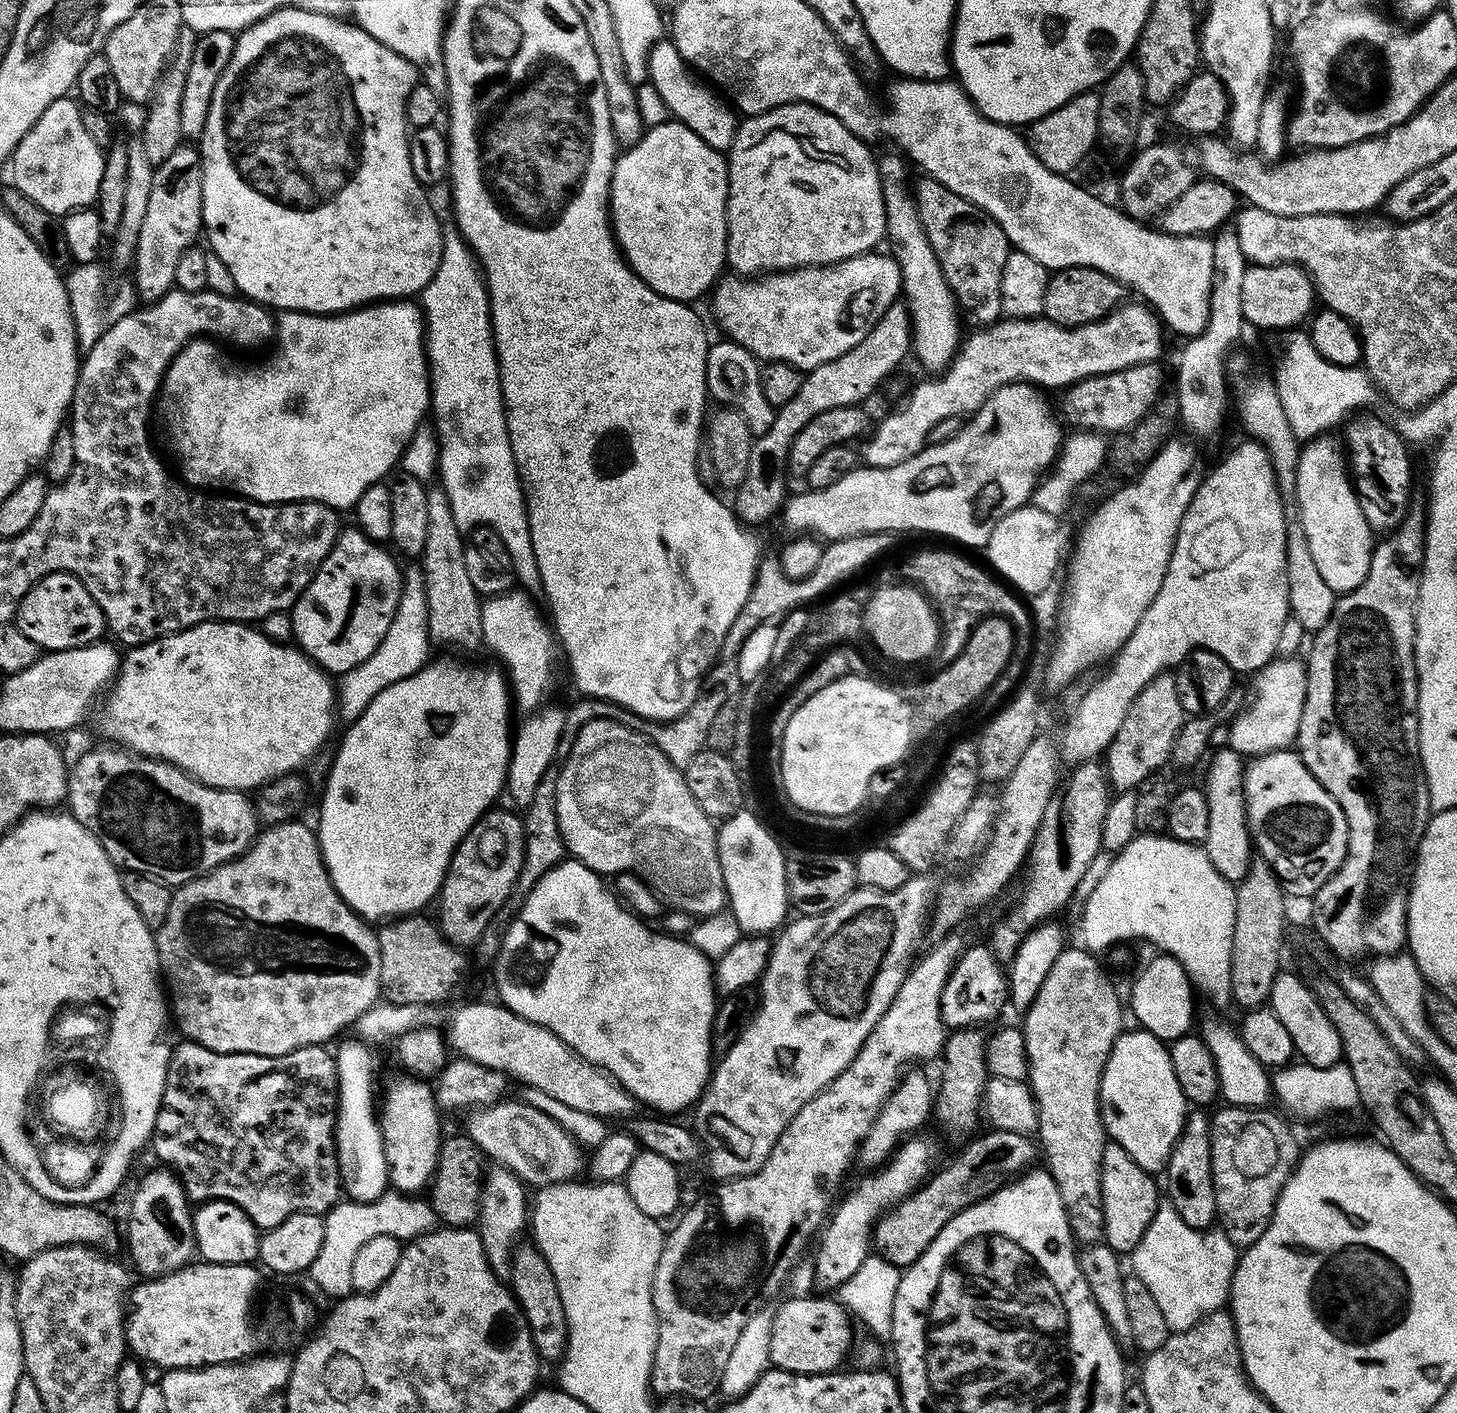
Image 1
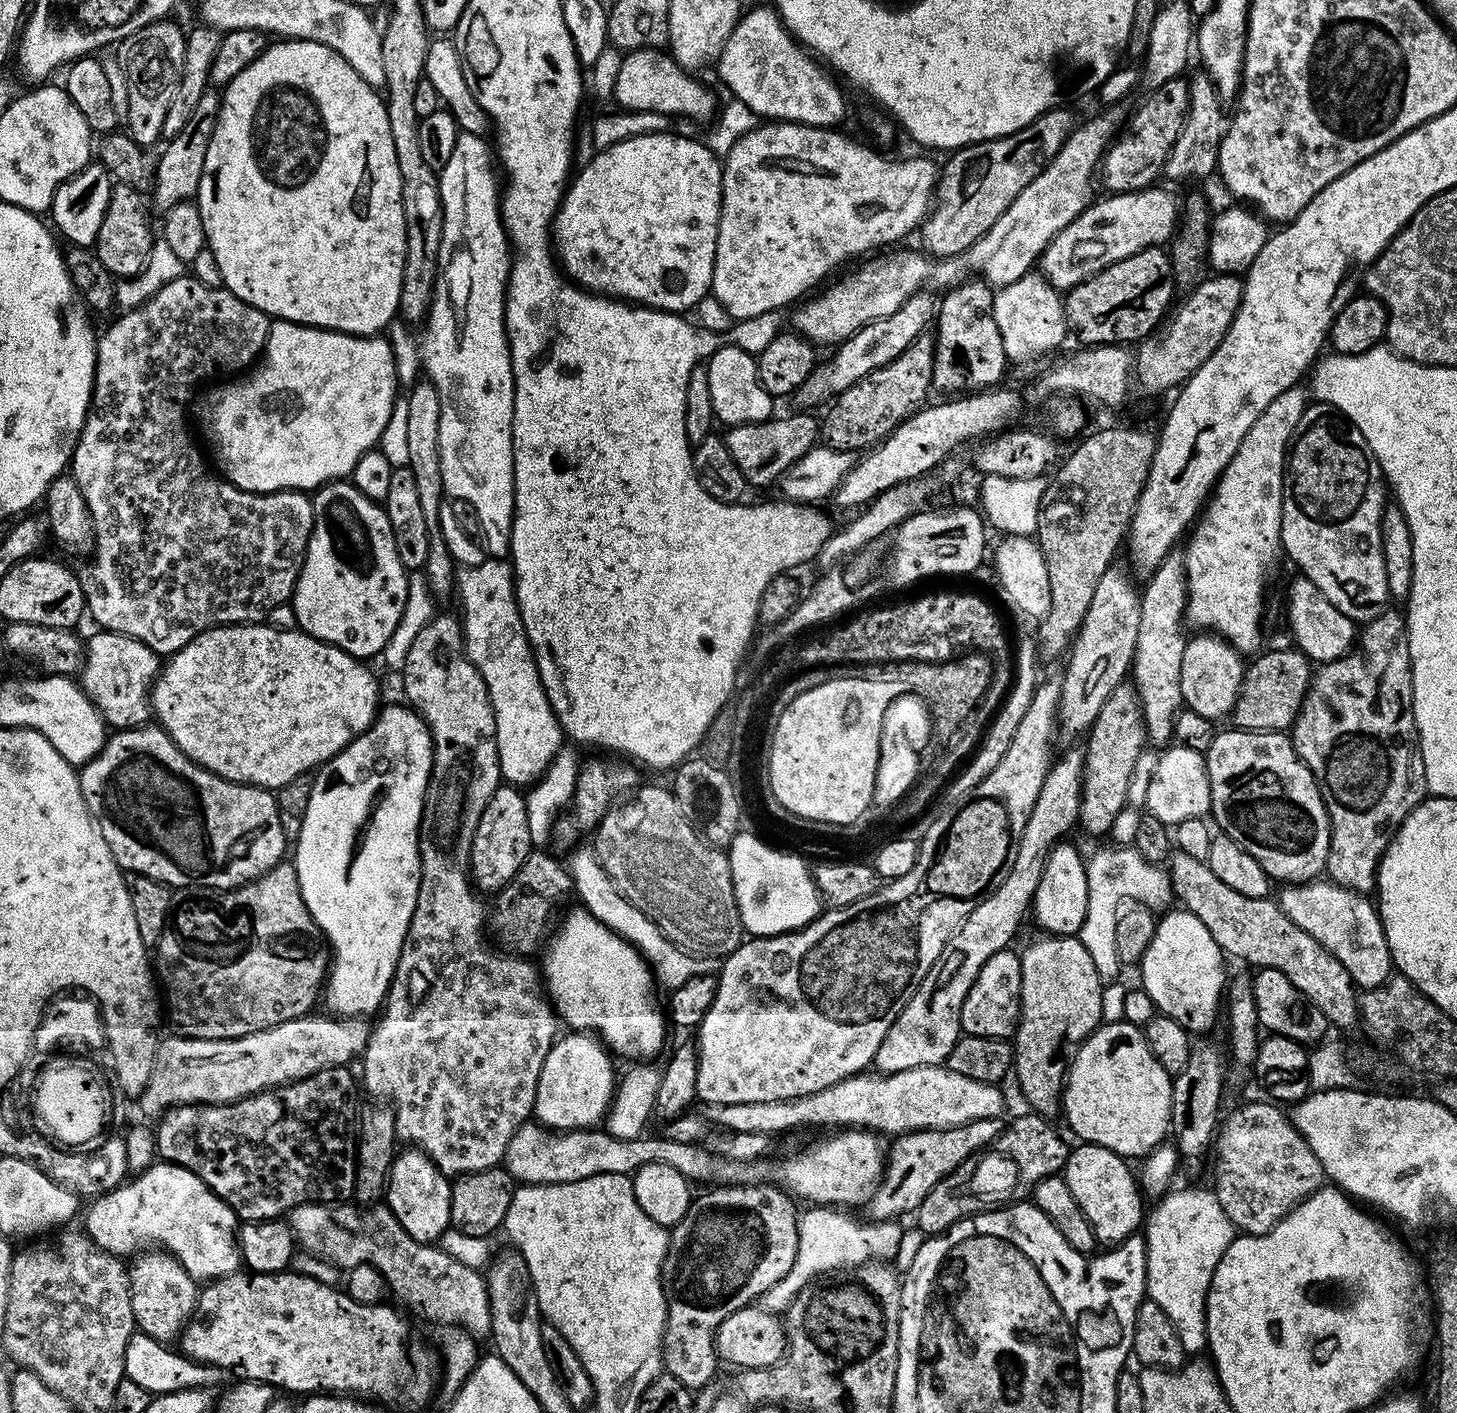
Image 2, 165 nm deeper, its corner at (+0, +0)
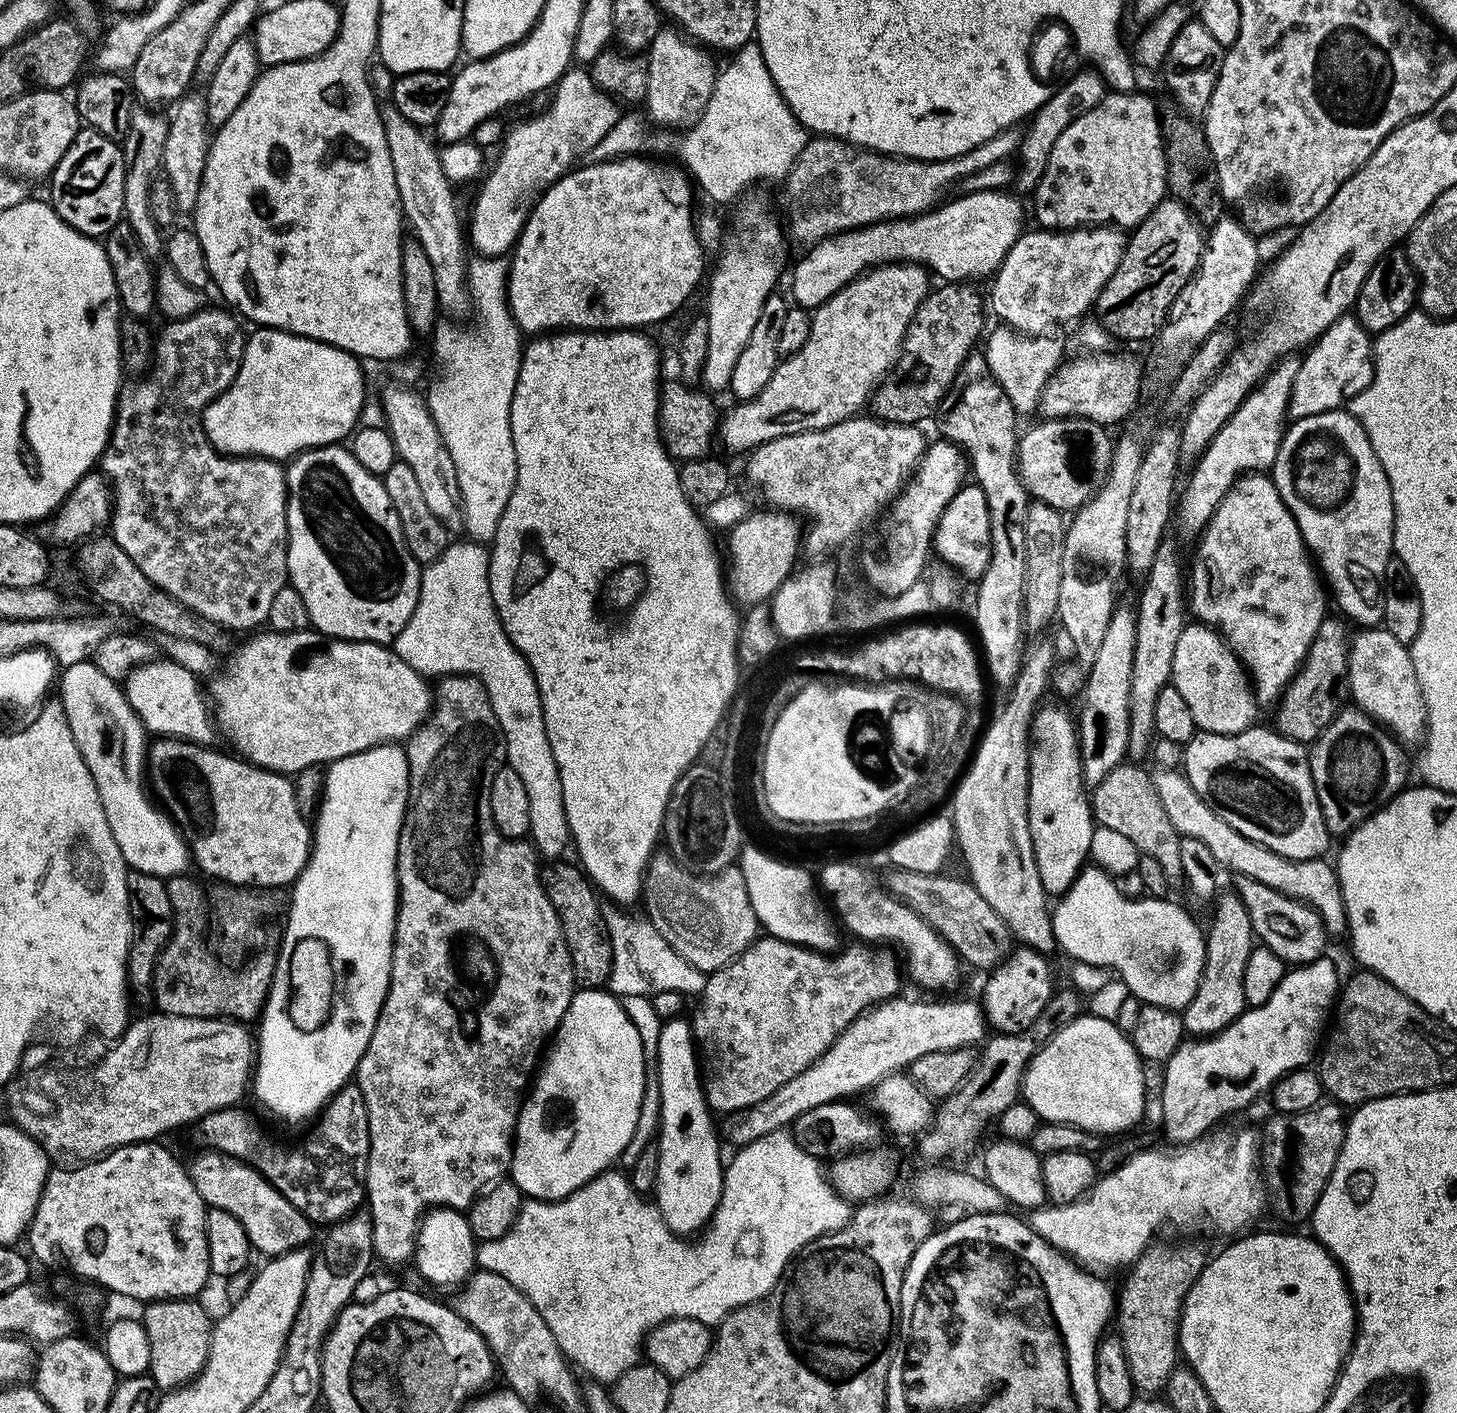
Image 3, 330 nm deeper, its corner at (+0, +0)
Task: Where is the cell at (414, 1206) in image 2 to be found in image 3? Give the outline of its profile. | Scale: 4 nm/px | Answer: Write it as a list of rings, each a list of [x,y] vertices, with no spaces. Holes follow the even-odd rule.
[[[430,1208],[420,1221],[416,1235],[414,1265],[436,1288],[452,1288],[464,1283],[477,1267],[478,1241],[470,1230],[467,1215],[459,1208]]]

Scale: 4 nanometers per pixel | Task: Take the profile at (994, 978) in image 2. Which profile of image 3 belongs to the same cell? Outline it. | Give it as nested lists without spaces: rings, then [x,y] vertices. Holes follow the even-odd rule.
[[[1017,947],[1008,953],[997,968],[987,973],[988,981],[984,984],[984,1019],[989,1029],[997,1033],[1018,1034],[1025,1032],[1046,1010],[1054,995],[1052,988],[1052,968],[1048,965],[1049,957],[1032,948]]]

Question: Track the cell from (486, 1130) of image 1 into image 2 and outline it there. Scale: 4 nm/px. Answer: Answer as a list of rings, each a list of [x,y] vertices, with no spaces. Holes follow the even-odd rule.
[[[539,1122],[524,1124],[510,1140],[506,1167],[520,1184],[565,1184],[594,1174],[622,1174],[632,1176],[647,1164],[674,1166],[690,1182],[704,1186],[729,1184],[763,1184],[771,1182],[793,1194],[801,1201],[812,1200],[816,1206],[867,1205],[868,1199],[880,1185],[884,1174],[886,1152],[880,1149],[881,1137],[871,1130],[840,1130],[837,1136],[792,1156],[771,1164],[771,1159],[738,1162],[718,1156],[707,1147],[686,1142],[670,1142],[663,1134],[645,1135],[638,1140],[614,1138],[607,1130],[578,1128],[553,1130]]]

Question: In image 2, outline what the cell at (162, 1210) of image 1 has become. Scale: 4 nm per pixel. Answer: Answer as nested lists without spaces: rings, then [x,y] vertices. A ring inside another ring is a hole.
[[[144,1250],[131,1261],[128,1281],[130,1306],[134,1310],[137,1329],[161,1342],[175,1341],[192,1317],[192,1311],[196,1309],[198,1282],[195,1278],[184,1269],[182,1262],[178,1262],[178,1258],[171,1252]]]

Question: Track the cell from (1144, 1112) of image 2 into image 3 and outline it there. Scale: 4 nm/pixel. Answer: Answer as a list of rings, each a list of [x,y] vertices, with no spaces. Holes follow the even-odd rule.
[[[1081,1014],[1076,1019],[1071,1020],[1065,1028],[1060,1028],[1053,1034],[1048,1043],[1041,1046],[1036,1051],[1036,1057],[1028,1064],[1028,1069],[1024,1071],[1024,1086],[1022,1089],[1023,1103],[1029,1104],[1038,1115],[1041,1121],[1050,1124],[1073,1124],[1079,1128],[1085,1128],[1087,1132],[1097,1134],[1109,1134],[1108,1132],[1124,1132],[1127,1128],[1132,1128],[1144,1116],[1144,1068],[1136,1048],[1132,1045],[1131,1039],[1118,1028],[1115,1022],[1100,1018],[1091,1014]]]

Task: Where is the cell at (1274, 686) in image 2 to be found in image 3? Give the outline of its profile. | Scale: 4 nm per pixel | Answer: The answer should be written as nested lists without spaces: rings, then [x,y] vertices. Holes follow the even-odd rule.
[[[1329,615],[1325,619],[1322,634],[1313,640],[1308,648],[1308,657],[1284,687],[1284,695],[1274,708],[1275,731],[1305,746],[1311,745],[1313,740],[1320,737],[1322,730],[1330,726],[1342,704],[1339,696],[1340,688],[1342,692],[1348,675],[1350,631],[1348,632],[1347,628],[1349,625],[1339,615],[1336,616]]]

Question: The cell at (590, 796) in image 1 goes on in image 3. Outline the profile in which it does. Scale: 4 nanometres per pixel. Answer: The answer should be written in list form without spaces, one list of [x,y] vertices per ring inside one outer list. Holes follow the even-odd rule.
[[[653,855],[644,872],[646,919],[670,947],[698,971],[711,974],[741,956],[758,936],[758,921],[739,866],[711,876],[687,872],[671,855]]]

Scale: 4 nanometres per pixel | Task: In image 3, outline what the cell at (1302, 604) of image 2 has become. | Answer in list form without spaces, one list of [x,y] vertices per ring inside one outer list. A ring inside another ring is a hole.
[[[1368,626],[1351,637],[1348,646],[1347,691],[1352,691],[1355,707],[1361,708],[1377,724],[1391,732],[1401,745],[1419,745],[1426,735],[1428,711],[1414,670],[1411,651],[1382,626]]]

